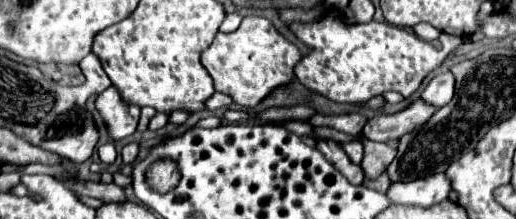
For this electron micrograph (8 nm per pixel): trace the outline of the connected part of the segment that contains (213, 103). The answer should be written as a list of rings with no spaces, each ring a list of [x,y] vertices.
[[[215,92],[215,94],[209,98],[207,108],[209,108],[209,110],[217,110],[217,108],[225,108],[225,106],[229,106],[229,104],[233,104],[233,100],[231,100],[229,94],[219,94],[219,92]]]

